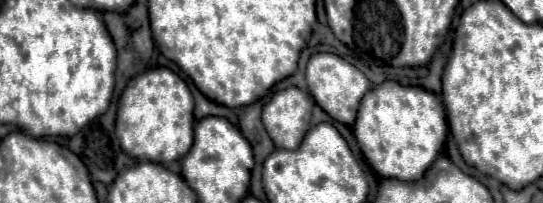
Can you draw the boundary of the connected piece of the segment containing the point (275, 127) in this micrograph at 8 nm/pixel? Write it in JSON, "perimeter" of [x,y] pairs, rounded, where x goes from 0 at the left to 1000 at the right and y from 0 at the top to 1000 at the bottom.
{"perimeter":[[[527,429],[501,468],[483,537],[483,606],[508,724],[545,734],[571,635],[575,488],[549,429]]]}

